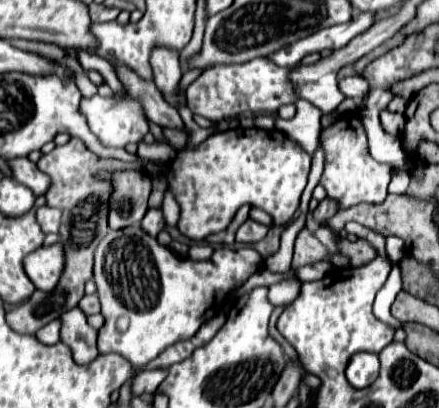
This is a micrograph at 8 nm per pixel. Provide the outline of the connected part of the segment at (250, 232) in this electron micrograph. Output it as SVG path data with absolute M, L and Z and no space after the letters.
M248 217L248 219L240 225L240 229L238 229L238 233L236 233L236 241L238 241L238 243L256 243L256 241L262 241L262 239L266 237L266 233L268 233L268 227L266 227L266 225L256 223L254 219Z

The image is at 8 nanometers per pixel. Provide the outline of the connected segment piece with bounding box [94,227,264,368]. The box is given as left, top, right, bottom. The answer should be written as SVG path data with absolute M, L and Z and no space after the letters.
M126 227L120 231L110 231L96 249L94 259L94 281L98 287L98 299L102 305L104 325L98 329L98 351L118 353L126 357L134 368L143 367L156 359L166 347L190 339L202 323L217 315L234 287L244 283L252 273L262 267L262 255L250 246L240 249L219 247L206 261L192 261L174 255L168 247L160 245L154 237L144 233L140 227Z

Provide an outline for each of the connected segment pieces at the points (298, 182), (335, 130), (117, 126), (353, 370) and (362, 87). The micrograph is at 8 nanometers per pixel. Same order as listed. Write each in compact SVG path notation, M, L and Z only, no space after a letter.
M236 127L212 133L200 145L184 147L172 161L168 191L182 211L178 229L186 237L200 241L226 229L238 207L244 203L264 209L276 227L288 225L300 205L308 173L310 155L276 129Z
M342 115L332 127L324 129L322 147L326 153L326 165L320 183L326 189L328 197L340 201L342 209L358 203L382 203L386 199L386 187L390 183L392 167L378 163L370 157L368 139L358 115Z
M128 93L124 97L100 97L94 95L92 99L82 99L80 101L80 113L86 117L86 123L90 127L90 131L104 143L110 147L124 147L126 143L138 143L146 133L148 133L148 123L146 123L146 115L140 107L140 103L136 99L132 99Z
M356 353L346 367L346 379L352 387L362 389L374 383L380 371L380 361L376 353Z
M354 75L354 77L346 77L344 81L338 83L340 91L350 97L350 99L362 99L366 93L368 93L368 83L360 77L360 75Z

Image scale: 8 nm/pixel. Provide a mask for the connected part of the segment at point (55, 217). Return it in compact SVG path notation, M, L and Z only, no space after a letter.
M48 205L38 207L38 211L36 211L36 221L40 223L40 229L44 233L58 233L60 217L62 217L60 209L54 209L54 207L48 207Z

